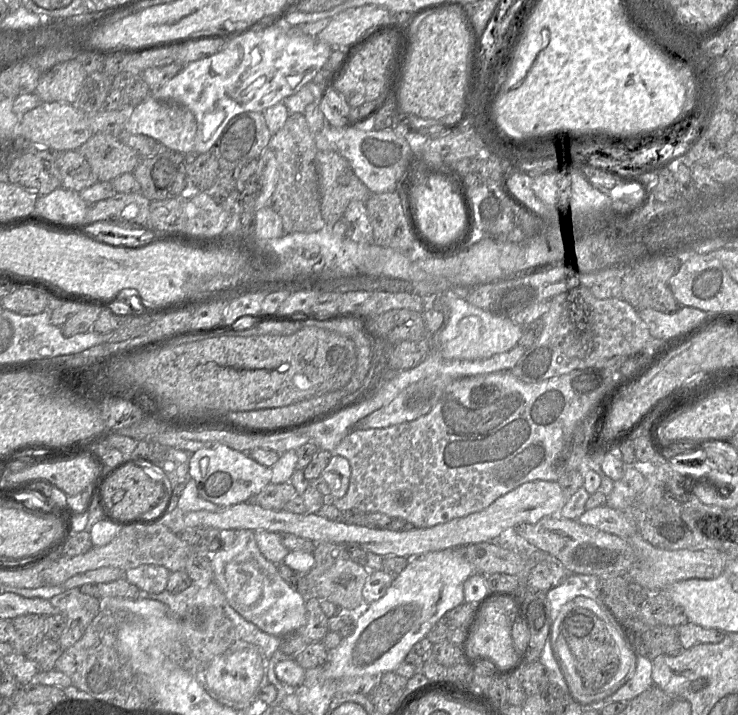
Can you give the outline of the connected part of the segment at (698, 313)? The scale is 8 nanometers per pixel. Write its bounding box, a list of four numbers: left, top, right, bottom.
[637,306,721,340]

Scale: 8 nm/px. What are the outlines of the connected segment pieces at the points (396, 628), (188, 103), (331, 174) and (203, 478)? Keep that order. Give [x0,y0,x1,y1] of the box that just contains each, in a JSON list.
[[324,548,475,679],[151,22,332,154],[316,151,370,225],[189,445,271,508]]

